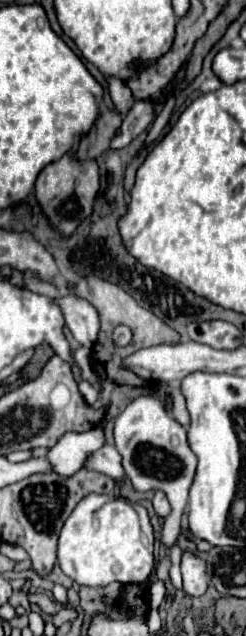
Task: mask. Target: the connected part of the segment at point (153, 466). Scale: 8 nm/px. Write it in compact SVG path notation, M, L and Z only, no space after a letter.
M141 396L133 400L115 418L115 446L123 456L123 468L135 490L163 490L171 502L171 516L163 524L163 546L165 550L179 538L179 520L187 506L187 494L195 478L197 460L187 444L187 430L165 410L165 406L153 396Z

